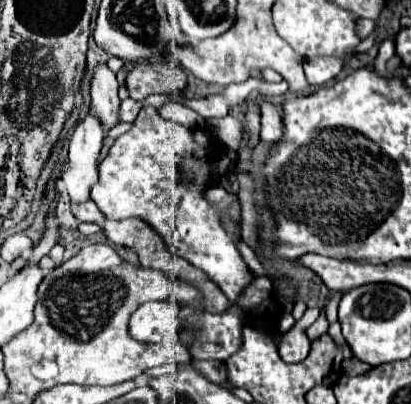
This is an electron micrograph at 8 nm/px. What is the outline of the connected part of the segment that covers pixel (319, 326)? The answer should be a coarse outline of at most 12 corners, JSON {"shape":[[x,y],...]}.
{"shape":[[325,312],[306,330],[314,341],[329,328]]}

